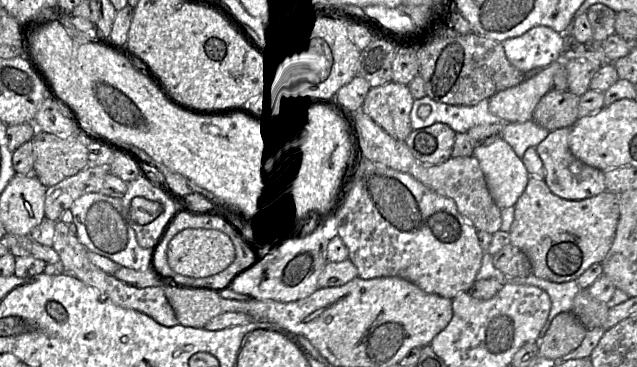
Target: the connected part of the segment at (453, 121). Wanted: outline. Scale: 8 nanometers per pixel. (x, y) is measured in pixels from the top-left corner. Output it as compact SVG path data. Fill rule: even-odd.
M425 96L414 99L410 113L410 124L413 130L425 128L434 123L444 123L456 133L467 133L474 126L499 122L502 122L501 119L488 109L488 99L483 99L474 106L456 106L439 103ZM423 105L431 107L430 115L424 119L418 116L418 109Z

